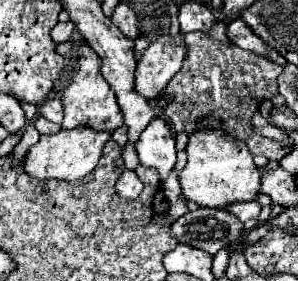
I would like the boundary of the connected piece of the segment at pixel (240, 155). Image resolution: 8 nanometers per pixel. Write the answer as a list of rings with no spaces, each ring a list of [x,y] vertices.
[[[198,130],[188,140],[188,162],[180,174],[182,194],[206,208],[224,208],[232,202],[256,200],[260,192],[260,170],[256,168],[246,144],[224,130]]]

